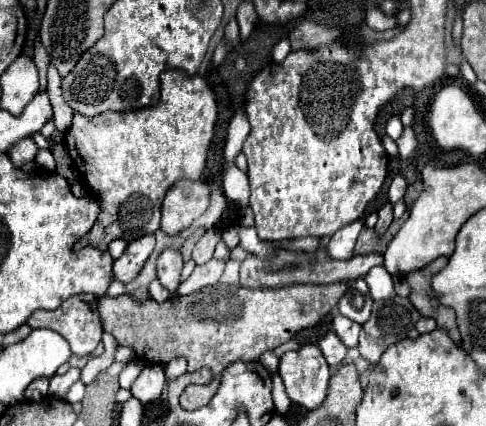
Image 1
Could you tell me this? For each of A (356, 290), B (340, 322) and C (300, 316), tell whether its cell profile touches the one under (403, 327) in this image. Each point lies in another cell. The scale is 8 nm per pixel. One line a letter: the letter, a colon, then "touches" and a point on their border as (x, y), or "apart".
A: touches (370, 312)
B: touches (359, 335)
C: apart

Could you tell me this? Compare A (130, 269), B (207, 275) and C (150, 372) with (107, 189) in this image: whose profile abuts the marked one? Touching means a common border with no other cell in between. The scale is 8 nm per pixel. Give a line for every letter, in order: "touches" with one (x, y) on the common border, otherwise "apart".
A: touches (140, 236)
B: apart
C: apart

